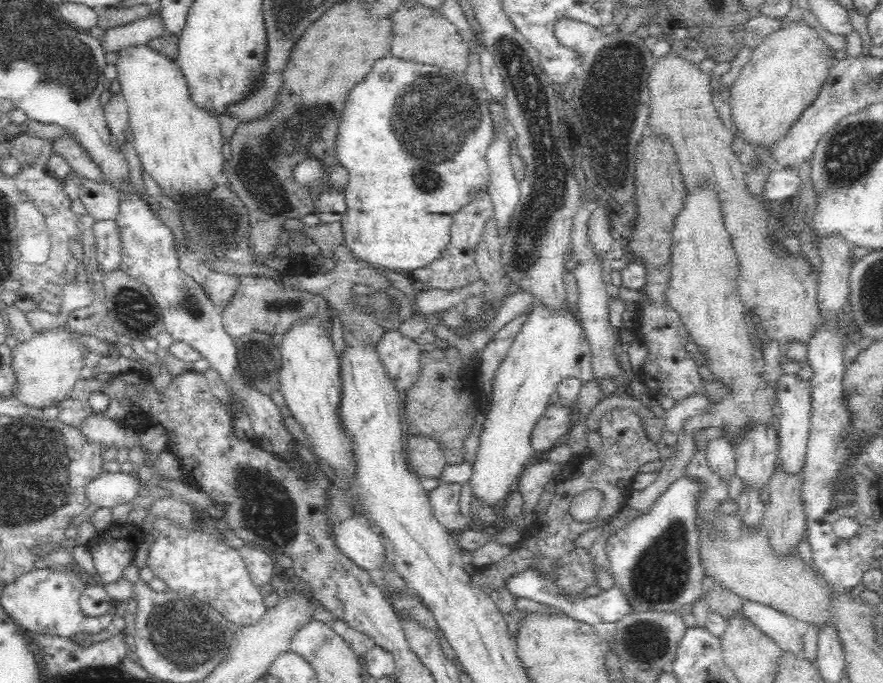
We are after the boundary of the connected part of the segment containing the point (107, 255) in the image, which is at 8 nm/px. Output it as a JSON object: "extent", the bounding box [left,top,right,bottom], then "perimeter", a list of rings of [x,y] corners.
{"extent":[92,220,120,276],"perimeter":[[[112,220],[96,221],[92,228],[96,238],[95,253],[98,272],[105,276],[118,268],[118,260],[120,260],[118,231]]]}

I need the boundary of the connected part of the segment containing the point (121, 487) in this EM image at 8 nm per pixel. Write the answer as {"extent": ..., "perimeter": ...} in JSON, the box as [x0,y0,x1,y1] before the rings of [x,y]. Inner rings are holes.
{"extent":[82,470,142,509],"perimeter":[[[103,470],[98,476],[86,480],[82,491],[92,506],[111,509],[123,503],[131,503],[140,485],[142,483],[134,473],[113,473]]]}

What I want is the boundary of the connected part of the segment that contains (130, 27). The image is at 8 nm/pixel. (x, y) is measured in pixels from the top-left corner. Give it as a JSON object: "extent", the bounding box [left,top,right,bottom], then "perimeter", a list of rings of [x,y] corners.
{"extent":[100,9,162,54],"perimeter":[[[155,9],[156,16],[150,17],[148,19],[142,19],[134,21],[133,23],[105,29],[105,34],[100,44],[102,45],[102,50],[106,54],[121,54],[122,51],[126,49],[142,46],[148,42],[148,40],[152,40],[156,38],[156,36],[162,35],[162,25],[160,25],[160,17],[158,17],[157,9]]]}

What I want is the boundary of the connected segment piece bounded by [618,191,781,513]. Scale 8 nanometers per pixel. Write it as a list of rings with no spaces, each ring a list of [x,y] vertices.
[[[710,191],[705,194],[698,194],[692,198],[685,198],[685,207],[681,216],[677,219],[673,230],[673,249],[671,258],[671,274],[666,284],[666,290],[660,294],[660,298],[652,298],[642,291],[630,292],[626,288],[619,287],[618,298],[625,302],[634,302],[642,307],[656,307],[656,309],[668,309],[678,315],[682,326],[686,328],[688,341],[694,342],[696,348],[700,351],[696,358],[699,363],[706,365],[710,375],[710,380],[714,379],[718,384],[722,384],[726,388],[726,392],[720,398],[712,398],[708,400],[708,404],[704,408],[698,408],[692,416],[686,418],[686,422],[682,424],[681,433],[677,435],[677,443],[673,455],[663,462],[658,477],[652,484],[641,491],[633,490],[627,505],[630,506],[633,513],[646,512],[650,508],[650,502],[666,486],[670,486],[672,482],[678,478],[682,466],[690,460],[690,456],[696,451],[693,442],[694,435],[700,430],[710,430],[710,428],[722,428],[722,436],[720,439],[726,439],[726,443],[730,445],[730,450],[734,454],[738,452],[738,446],[745,443],[745,438],[756,428],[758,430],[776,431],[779,429],[779,421],[781,418],[780,400],[777,395],[777,388],[773,380],[769,380],[769,376],[764,369],[758,370],[754,366],[754,356],[752,340],[750,333],[744,321],[744,310],[742,303],[738,302],[738,295],[735,294],[734,288],[734,256],[730,256],[730,237],[722,228],[722,220],[720,220],[719,203],[714,199],[714,195]]]

